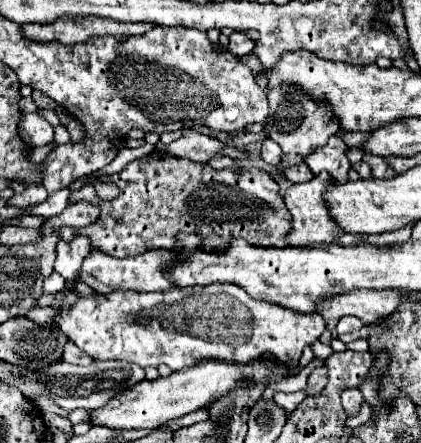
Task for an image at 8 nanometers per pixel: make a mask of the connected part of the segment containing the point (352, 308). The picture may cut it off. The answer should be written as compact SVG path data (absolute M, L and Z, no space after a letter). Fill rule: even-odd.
M354 290L322 302L318 314L324 316L328 330L334 330L336 322L348 314L360 318L364 324L372 324L394 314L400 300L400 290Z

